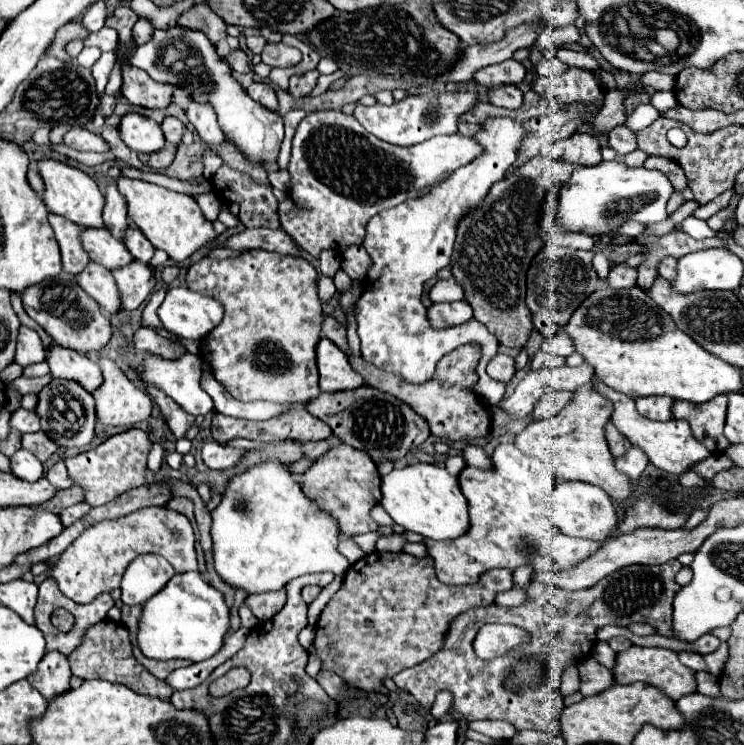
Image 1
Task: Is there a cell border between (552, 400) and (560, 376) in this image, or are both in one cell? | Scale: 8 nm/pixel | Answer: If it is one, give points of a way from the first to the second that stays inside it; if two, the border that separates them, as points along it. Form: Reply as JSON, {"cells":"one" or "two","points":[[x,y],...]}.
{"cells":"two","points":[[528,420],[532,416],[537,401],[547,391],[556,389],[574,392]]}

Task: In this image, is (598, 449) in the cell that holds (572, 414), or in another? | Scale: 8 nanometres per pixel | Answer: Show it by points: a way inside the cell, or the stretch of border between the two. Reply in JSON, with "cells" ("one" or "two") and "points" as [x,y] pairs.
{"cells":"one","points":[[583,431]]}

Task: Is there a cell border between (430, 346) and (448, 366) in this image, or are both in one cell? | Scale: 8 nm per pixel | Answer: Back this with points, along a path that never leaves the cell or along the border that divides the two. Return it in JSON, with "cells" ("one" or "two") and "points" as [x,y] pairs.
{"cells":"two","points":[[425,382],[429,382],[433,378],[437,363],[446,354],[449,354],[451,353],[451,351],[457,350],[459,347],[466,345]]}

